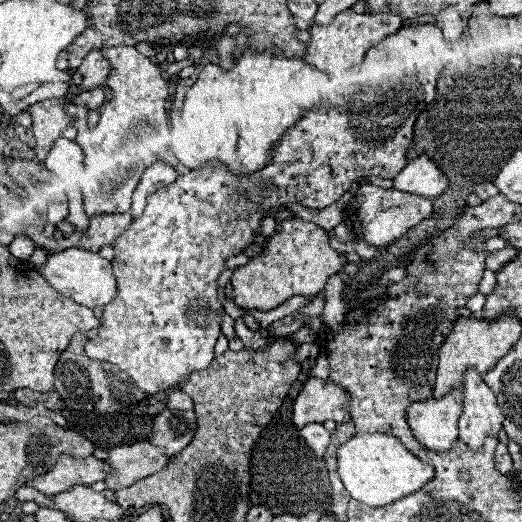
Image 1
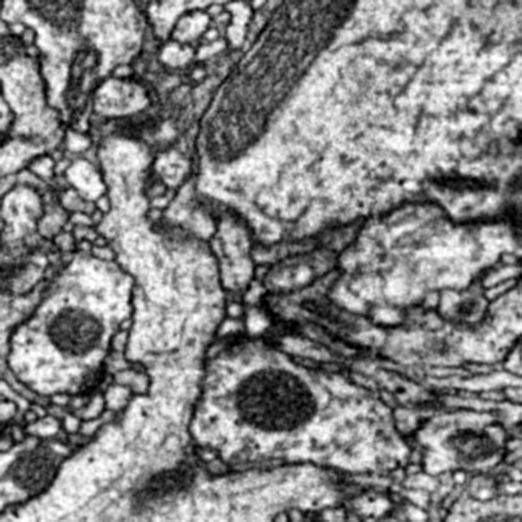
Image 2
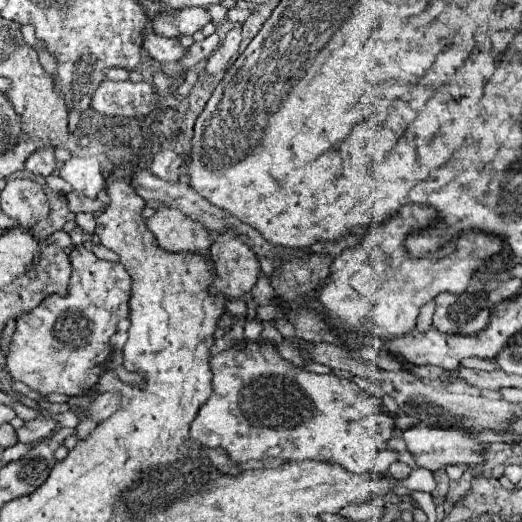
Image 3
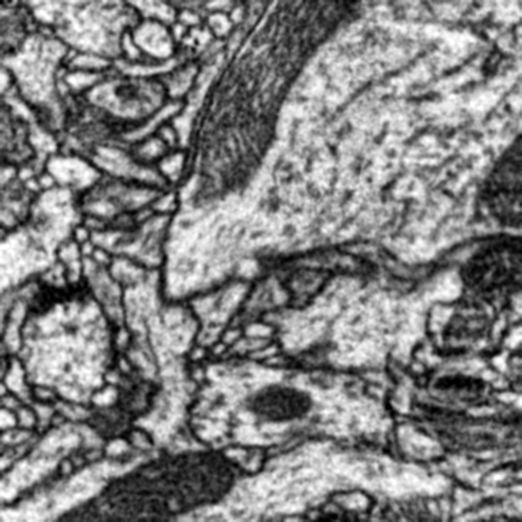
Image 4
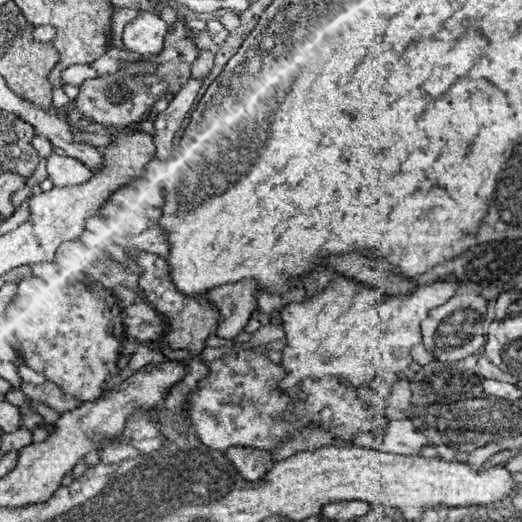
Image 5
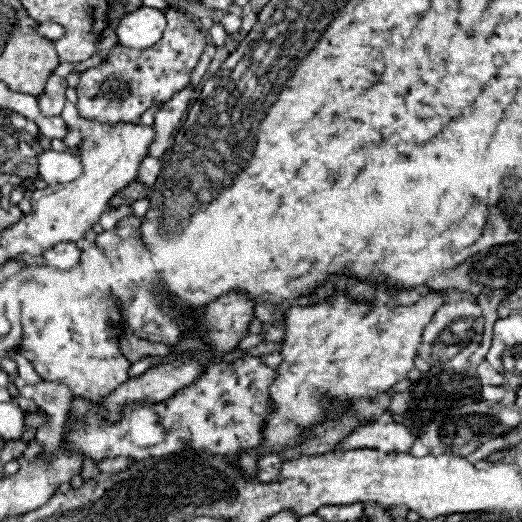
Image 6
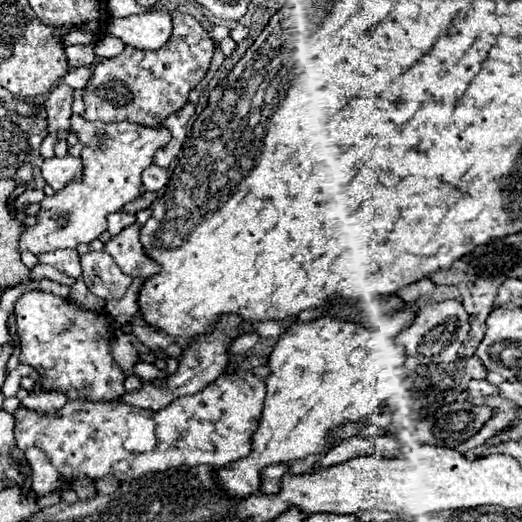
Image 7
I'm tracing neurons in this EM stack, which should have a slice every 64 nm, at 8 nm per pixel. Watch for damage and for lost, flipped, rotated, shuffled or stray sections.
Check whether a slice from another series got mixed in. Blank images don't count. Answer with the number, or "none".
1

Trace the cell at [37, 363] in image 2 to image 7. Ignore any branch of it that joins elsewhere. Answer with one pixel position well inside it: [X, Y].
[73, 346]

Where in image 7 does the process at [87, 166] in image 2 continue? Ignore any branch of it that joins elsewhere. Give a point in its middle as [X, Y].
[56, 171]

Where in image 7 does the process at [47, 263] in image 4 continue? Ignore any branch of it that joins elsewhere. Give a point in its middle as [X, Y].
[114, 154]

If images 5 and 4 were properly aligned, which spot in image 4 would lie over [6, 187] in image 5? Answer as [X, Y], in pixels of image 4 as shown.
[2, 186]

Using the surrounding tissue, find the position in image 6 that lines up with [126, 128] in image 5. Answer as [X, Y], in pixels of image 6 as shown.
[125, 126]

